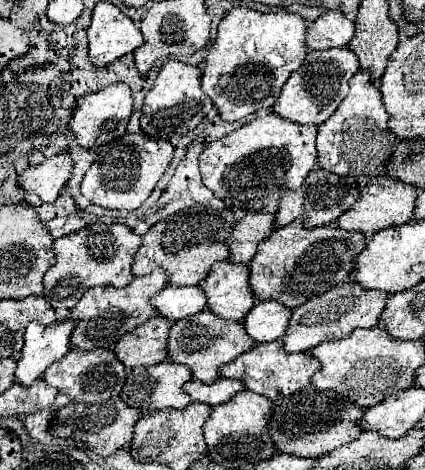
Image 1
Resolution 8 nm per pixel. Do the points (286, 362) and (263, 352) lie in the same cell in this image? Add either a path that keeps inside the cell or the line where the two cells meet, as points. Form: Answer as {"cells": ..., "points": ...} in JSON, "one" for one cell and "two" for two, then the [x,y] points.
{"cells":"one","points":[[275,357]]}

